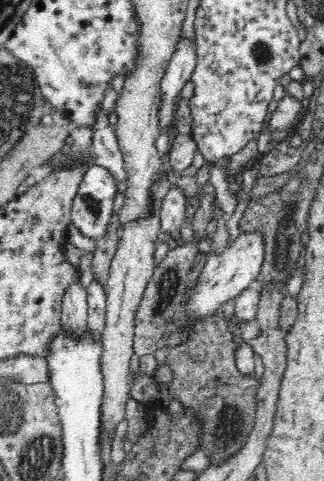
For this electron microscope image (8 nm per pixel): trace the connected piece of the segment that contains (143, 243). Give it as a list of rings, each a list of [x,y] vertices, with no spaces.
[[[166,172],[166,177],[159,180],[154,188],[155,211],[151,218],[140,219],[139,222],[132,222],[126,226],[123,232],[123,239],[119,240],[117,252],[109,269],[109,278],[106,282],[106,310],[105,326],[100,333],[100,342],[103,344],[101,356],[101,371],[104,379],[103,400],[100,404],[100,434],[98,434],[98,449],[104,446],[116,430],[116,426],[125,420],[124,406],[130,398],[131,376],[130,358],[132,358],[132,336],[134,329],[134,316],[136,308],[140,304],[140,298],[145,292],[147,283],[156,268],[155,264],[155,239],[160,230],[160,200],[169,191],[173,183],[172,172]]]

